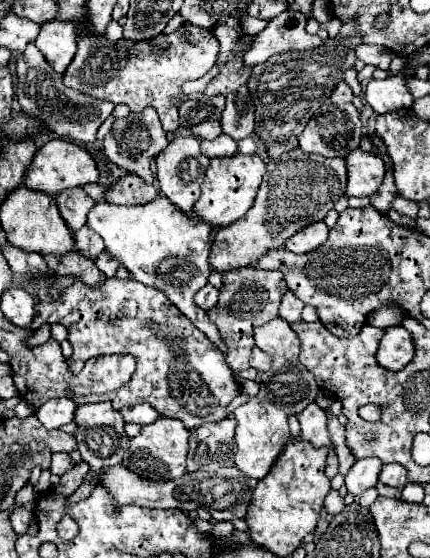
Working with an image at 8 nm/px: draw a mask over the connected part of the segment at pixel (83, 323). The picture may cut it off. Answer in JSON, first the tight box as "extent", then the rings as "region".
{"extent":[28,274,240,430],"region":[[[52,274],[52,278],[32,278],[38,310],[28,330],[40,328],[40,322],[66,326],[68,342],[74,348],[68,366],[74,374],[80,372],[86,360],[102,354],[132,354],[138,364],[128,386],[104,396],[74,398],[74,394],[66,394],[66,398],[70,396],[76,404],[96,402],[100,398],[112,402],[116,410],[148,402],[158,410],[158,414],[182,420],[188,430],[204,422],[226,418],[228,402],[240,394],[240,386],[236,384],[236,378],[232,378],[234,372],[224,362],[222,352],[200,330],[196,330],[184,314],[174,306],[170,306],[170,310],[166,308],[168,298],[160,294],[160,290],[152,290],[134,278],[108,278],[100,290],[74,282],[62,290],[60,298],[52,300],[50,290],[54,280],[56,274]]]}

